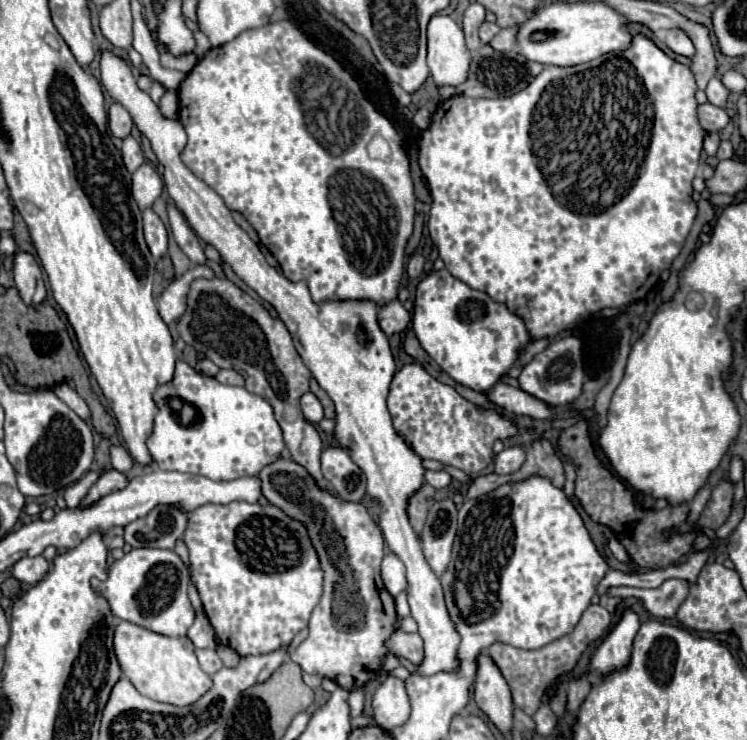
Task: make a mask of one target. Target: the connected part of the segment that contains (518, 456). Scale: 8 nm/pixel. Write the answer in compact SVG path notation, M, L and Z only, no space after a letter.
M508 446L496 456L496 474L514 474L526 460L526 452L520 446Z

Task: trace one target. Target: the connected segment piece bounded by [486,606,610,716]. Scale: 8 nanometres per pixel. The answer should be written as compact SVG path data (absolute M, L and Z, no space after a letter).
M588 606L580 618L580 622L574 626L572 632L564 634L562 638L538 648L538 650L522 650L522 648L514 648L502 642L494 642L486 652L494 658L494 662L498 664L502 676L506 678L510 690L512 690L512 698L514 698L514 706L522 708L526 714L534 714L542 702L542 696L554 686L554 682L568 674L574 664L578 662L578 658L582 656L582 652L586 650L586 646L594 640L598 640L600 636L606 634L606 630L610 628L610 614L606 608L602 606Z

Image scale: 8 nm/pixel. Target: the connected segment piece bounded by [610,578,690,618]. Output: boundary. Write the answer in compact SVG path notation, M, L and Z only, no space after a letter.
M666 580L662 586L652 590L638 590L638 588L616 588L610 590L610 596L638 596L648 612L656 618L672 618L678 606L688 596L690 584L686 580Z

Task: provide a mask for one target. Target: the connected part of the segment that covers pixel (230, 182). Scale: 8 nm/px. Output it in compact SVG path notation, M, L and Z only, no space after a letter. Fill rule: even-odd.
M282 20L276 24L266 24L256 30L246 30L244 34L236 36L232 42L226 42L224 46L210 48L210 52L198 60L198 64L186 74L182 84L178 86L178 118L188 134L188 142L180 154L182 162L200 178L204 180L216 194L222 196L224 204L230 210L240 212L246 216L246 220L254 226L254 230L260 236L260 242L272 252L272 256L278 260L282 274L290 282L306 280L310 288L310 296L316 304L328 302L328 300L372 300L376 306L388 304L390 300L396 300L400 278L404 272L404 250L406 242L412 234L414 224L414 184L410 178L410 162L408 154L402 148L402 136L392 126L388 118L384 118L362 94L358 82L320 46L314 46L302 30L290 22ZM374 134L382 134L392 148L390 156L390 172L378 170L378 160L372 160L366 152L366 144L372 140Z

